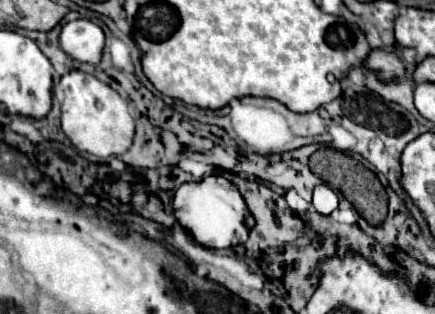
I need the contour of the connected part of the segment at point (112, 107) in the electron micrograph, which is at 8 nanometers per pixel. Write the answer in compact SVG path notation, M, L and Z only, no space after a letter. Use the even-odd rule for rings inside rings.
M71 71L63 75L59 85L65 93L65 99L61 103L61 129L79 151L101 155L101 147L107 147L107 151L103 153L119 155L123 153L119 151L119 147L121 149L125 147L125 151L131 147L133 133L135 133L135 119L129 113L127 101L123 101L117 91L101 83L95 75L89 75L83 71ZM109 149L115 149L115 151L109 151Z

